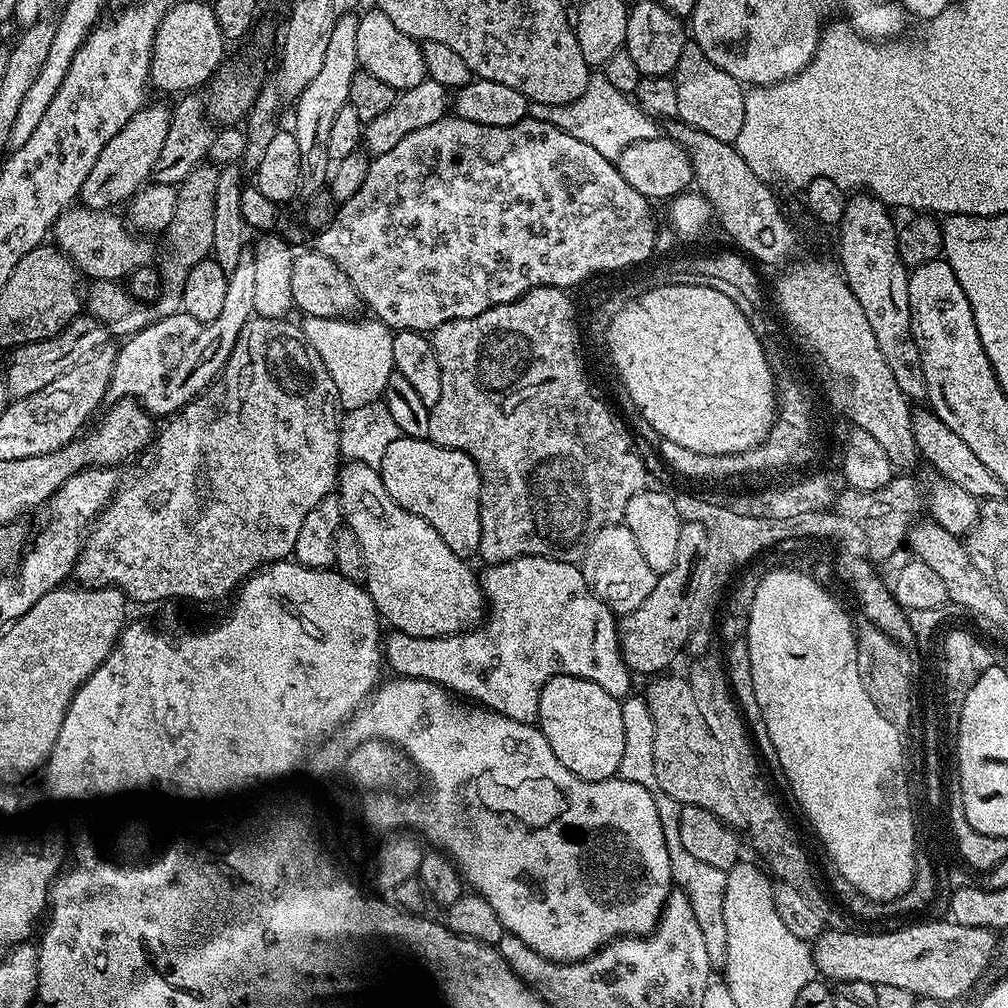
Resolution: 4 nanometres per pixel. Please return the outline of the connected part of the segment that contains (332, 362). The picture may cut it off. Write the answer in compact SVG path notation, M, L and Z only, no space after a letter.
M304 316L302 327L304 337L318 350L318 358L326 362L326 370L336 377L337 381L356 380L359 376L380 376L386 378L394 371L394 342L392 341L394 332L388 325L375 318L368 320L352 320L356 318L337 318L334 316Z

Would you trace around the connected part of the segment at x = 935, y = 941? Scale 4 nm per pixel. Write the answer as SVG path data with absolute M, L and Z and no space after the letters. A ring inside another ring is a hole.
M948 918L929 919L930 920L926 921L925 924L908 924L905 928L894 929L893 932L831 932L831 930L825 930L816 937L814 943L811 945L812 961L816 964L816 971L828 982L839 982L842 984L845 984L846 982L870 982L875 985L898 986L902 990L910 990L910 994L914 994L917 998L934 998L935 1000L942 1000L945 1002L956 1000L959 996L966 995L967 992L983 978L984 971L991 966L992 955L996 952L997 933L990 928L962 926Z

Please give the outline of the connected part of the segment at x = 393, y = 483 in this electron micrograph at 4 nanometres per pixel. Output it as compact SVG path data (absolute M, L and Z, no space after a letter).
M400 434L387 446L378 471L390 498L406 511L418 514L418 518L426 518L454 554L468 558L479 549L482 538L480 471L465 452L427 438Z

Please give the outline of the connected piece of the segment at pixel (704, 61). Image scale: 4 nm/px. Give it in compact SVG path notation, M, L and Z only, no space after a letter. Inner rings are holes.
M686 42L682 46L674 79L678 90L676 116L691 128L710 134L710 138L718 138L718 142L735 144L738 134L742 134L742 122L746 118L745 85L726 74L726 70L714 66L714 62L710 62L694 42Z

